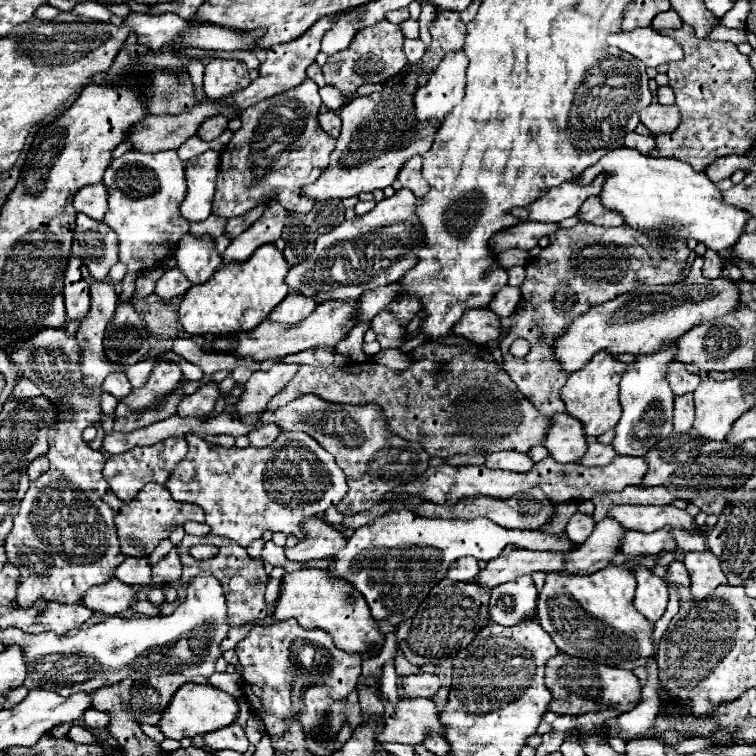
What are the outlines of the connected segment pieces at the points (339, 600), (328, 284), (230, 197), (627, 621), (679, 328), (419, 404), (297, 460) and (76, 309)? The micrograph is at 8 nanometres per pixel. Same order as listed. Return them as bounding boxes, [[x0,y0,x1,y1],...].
[[274,568,384,654],[286,188,424,300],[212,80,336,218],[538,566,656,670],[552,276,738,372],[268,342,550,458],[166,432,346,548],[64,254,90,320]]

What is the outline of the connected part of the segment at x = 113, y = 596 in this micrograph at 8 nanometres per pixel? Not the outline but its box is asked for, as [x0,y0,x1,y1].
[82,580,136,616]

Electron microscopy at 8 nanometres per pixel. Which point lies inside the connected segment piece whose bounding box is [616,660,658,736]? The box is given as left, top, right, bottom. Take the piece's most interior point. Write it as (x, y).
(639, 720)

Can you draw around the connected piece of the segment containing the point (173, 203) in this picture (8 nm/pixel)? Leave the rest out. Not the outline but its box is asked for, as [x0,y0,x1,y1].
[102,150,188,272]

